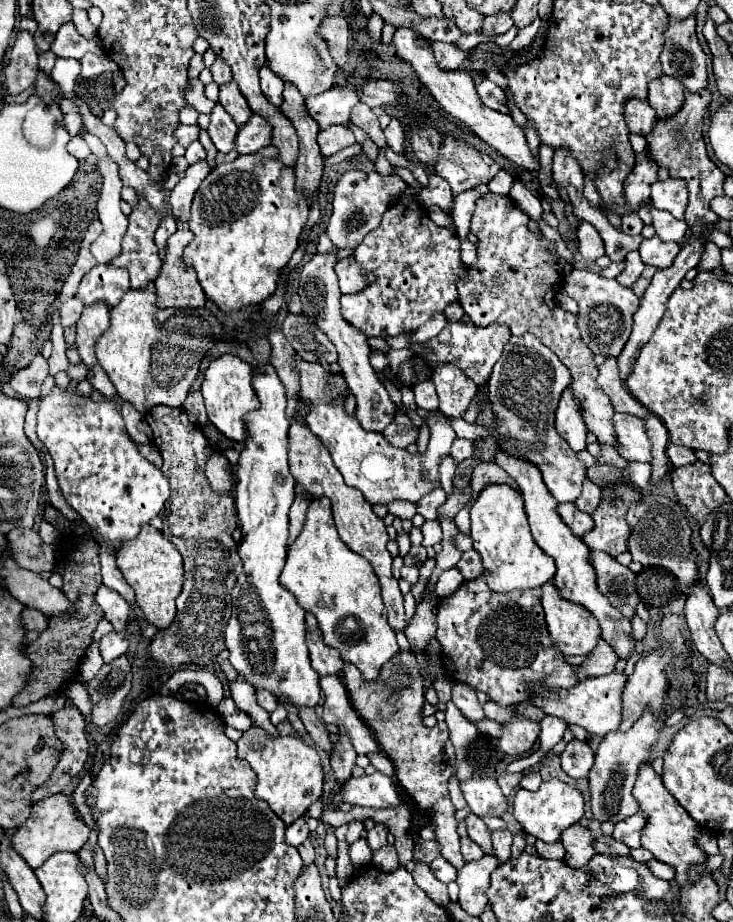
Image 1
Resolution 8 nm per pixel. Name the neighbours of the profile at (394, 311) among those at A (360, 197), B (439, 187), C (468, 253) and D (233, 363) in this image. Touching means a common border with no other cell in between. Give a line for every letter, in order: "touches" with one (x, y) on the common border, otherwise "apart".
A: touches (373, 229)
B: touches (421, 203)
C: touches (460, 255)
D: apart

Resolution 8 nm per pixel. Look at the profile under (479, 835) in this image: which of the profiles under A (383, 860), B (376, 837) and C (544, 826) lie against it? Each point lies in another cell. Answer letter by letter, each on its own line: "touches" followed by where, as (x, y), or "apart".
A: apart
B: apart
C: apart

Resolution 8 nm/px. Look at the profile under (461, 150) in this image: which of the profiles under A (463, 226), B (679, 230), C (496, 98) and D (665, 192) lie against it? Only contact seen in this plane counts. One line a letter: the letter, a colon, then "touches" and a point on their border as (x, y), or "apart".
A: touches (463, 191)
B: apart
C: apart
D: apart

